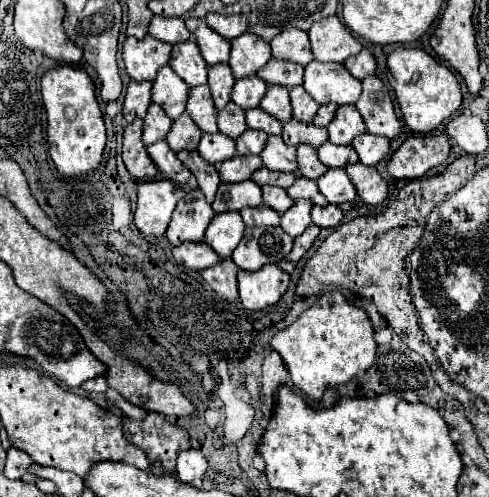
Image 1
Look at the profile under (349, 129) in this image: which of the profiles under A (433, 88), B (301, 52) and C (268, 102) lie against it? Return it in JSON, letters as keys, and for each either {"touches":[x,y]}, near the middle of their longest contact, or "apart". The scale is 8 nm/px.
{"A":"apart","B":"apart","C":"apart"}

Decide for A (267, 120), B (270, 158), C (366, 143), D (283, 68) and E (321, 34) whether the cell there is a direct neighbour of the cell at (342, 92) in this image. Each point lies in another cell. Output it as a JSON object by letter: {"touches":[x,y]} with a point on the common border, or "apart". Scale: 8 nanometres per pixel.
{"A":"apart","B":"apart","C":"apart","D":{"touches":[302,76]},"E":{"touches":[328,61]}}

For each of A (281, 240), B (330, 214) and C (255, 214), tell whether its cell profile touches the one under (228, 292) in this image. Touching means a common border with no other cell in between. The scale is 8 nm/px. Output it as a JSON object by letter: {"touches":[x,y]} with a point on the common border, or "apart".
{"A":{"touches":[235,263]},"B":"apart","C":"apart"}

